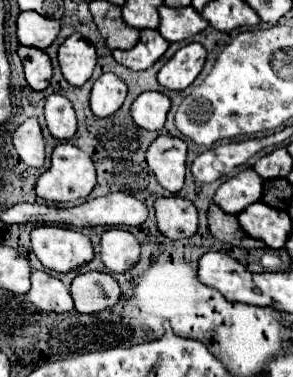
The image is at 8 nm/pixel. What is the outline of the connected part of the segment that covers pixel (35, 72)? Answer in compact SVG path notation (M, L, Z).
M19 46L19 58L23 58L25 76L33 90L45 90L53 76L53 64L49 56L39 48Z

